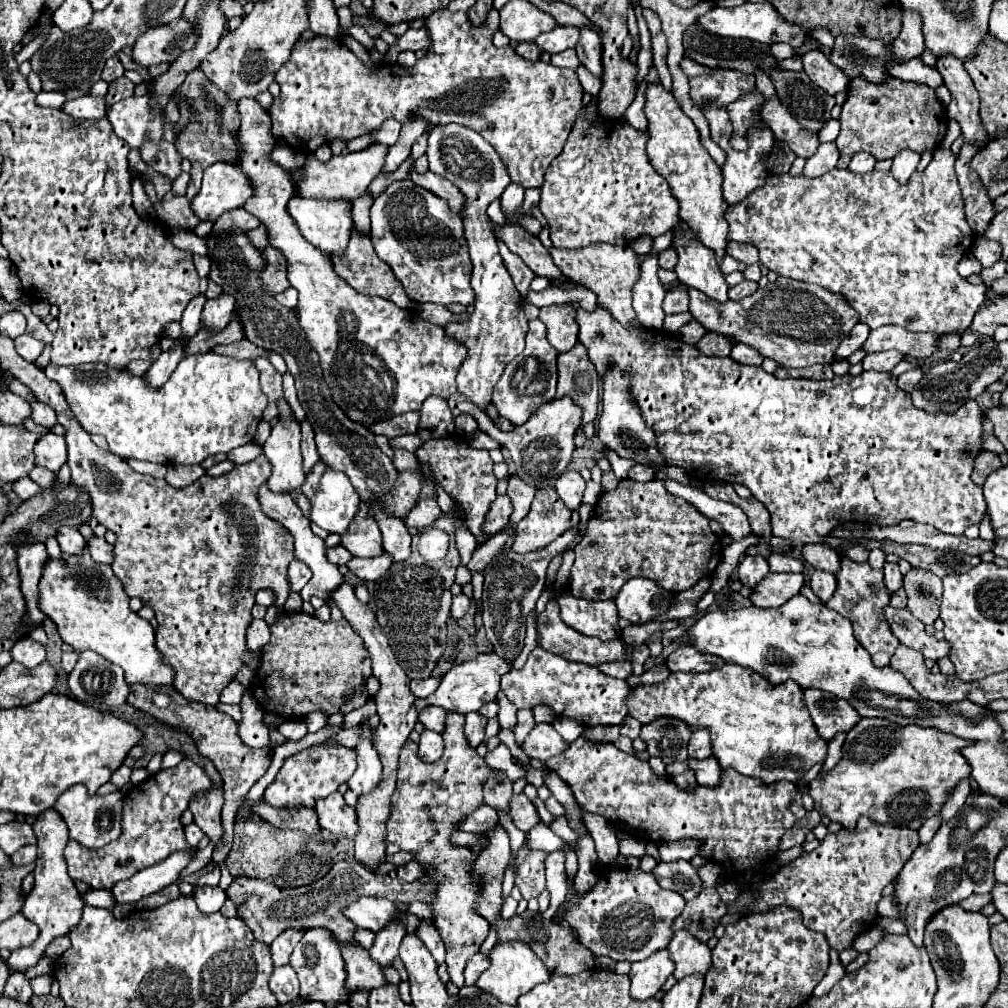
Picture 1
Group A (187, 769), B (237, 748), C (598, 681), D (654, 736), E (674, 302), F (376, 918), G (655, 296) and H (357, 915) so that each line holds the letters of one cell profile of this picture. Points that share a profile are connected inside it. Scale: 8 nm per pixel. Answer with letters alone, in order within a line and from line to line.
A
B
C
D
E
F H
G

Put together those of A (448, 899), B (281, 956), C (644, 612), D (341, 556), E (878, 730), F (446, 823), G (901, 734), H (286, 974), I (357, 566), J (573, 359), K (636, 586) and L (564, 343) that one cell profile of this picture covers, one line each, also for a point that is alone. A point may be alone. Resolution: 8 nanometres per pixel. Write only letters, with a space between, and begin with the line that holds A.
A F
B
C K
D
E G
H
I
J
L

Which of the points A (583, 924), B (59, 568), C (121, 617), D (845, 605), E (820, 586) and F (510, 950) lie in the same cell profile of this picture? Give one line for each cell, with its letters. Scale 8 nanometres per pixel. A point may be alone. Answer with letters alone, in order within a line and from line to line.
A
B C
D
E
F

